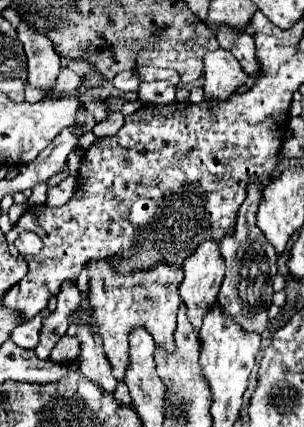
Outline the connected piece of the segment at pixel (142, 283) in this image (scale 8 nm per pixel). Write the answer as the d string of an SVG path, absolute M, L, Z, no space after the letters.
M88 264L88 300L94 310L94 328L92 332L102 338L104 354L112 366L112 376L118 382L124 382L126 370L130 366L128 354L128 336L136 326L148 330L156 342L166 352L174 352L174 330L176 330L176 314L182 306L178 296L178 286L182 282L182 270L170 268L166 264L150 270L150 272L132 272L130 276L114 276L110 272L110 264Z

